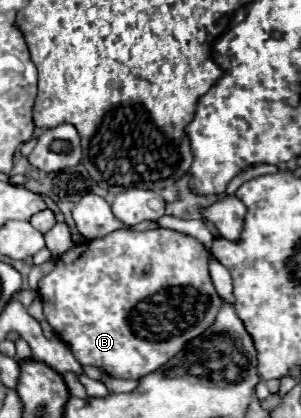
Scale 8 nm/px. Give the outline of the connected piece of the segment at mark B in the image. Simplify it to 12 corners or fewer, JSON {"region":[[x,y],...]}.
{"region":[[74,246],[40,280],[76,360],[140,380],[208,330],[210,250]]}

